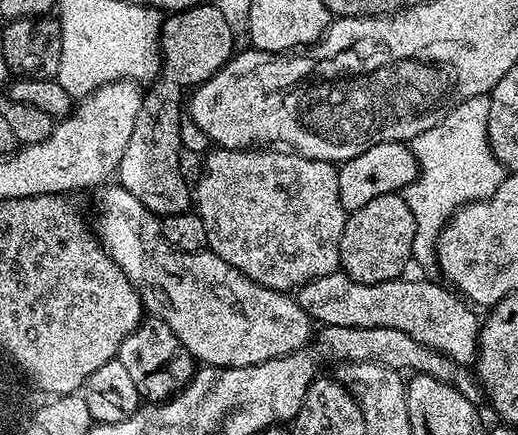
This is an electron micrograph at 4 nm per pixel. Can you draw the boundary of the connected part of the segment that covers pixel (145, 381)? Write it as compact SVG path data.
M143 318L139 327L123 340L116 359L126 367L140 398L148 403L159 403L175 397L180 390L187 387L198 365L163 320L149 318Z

